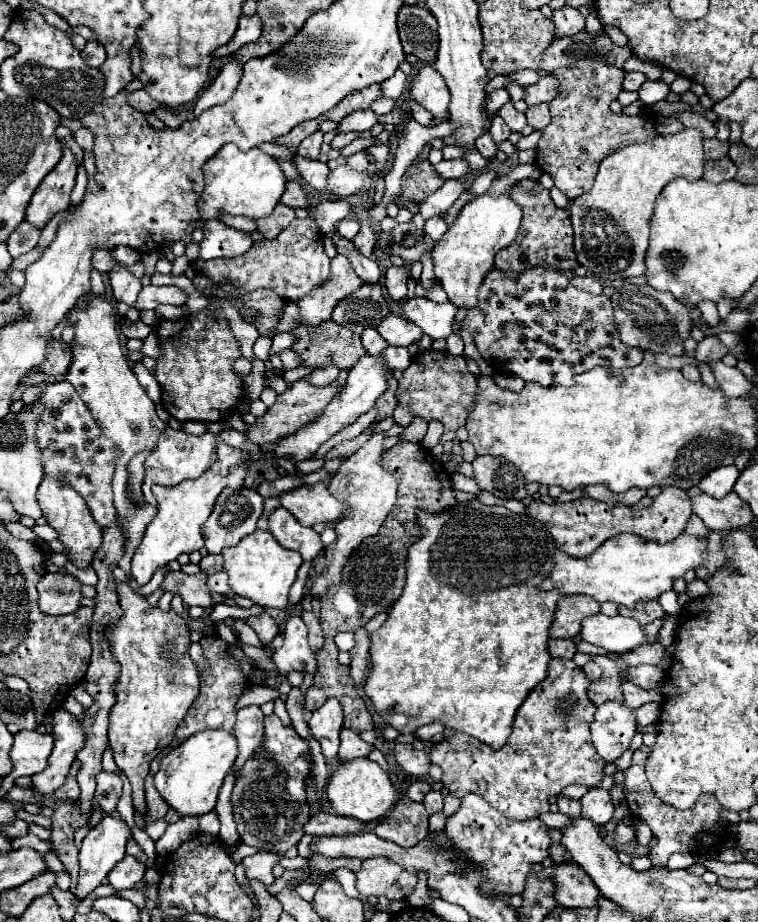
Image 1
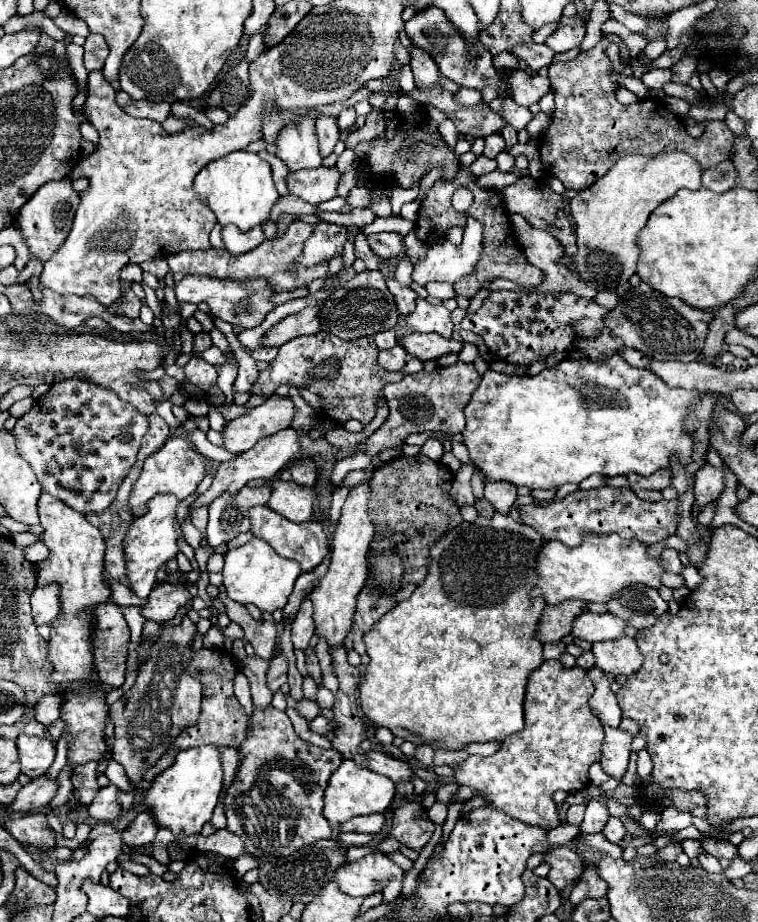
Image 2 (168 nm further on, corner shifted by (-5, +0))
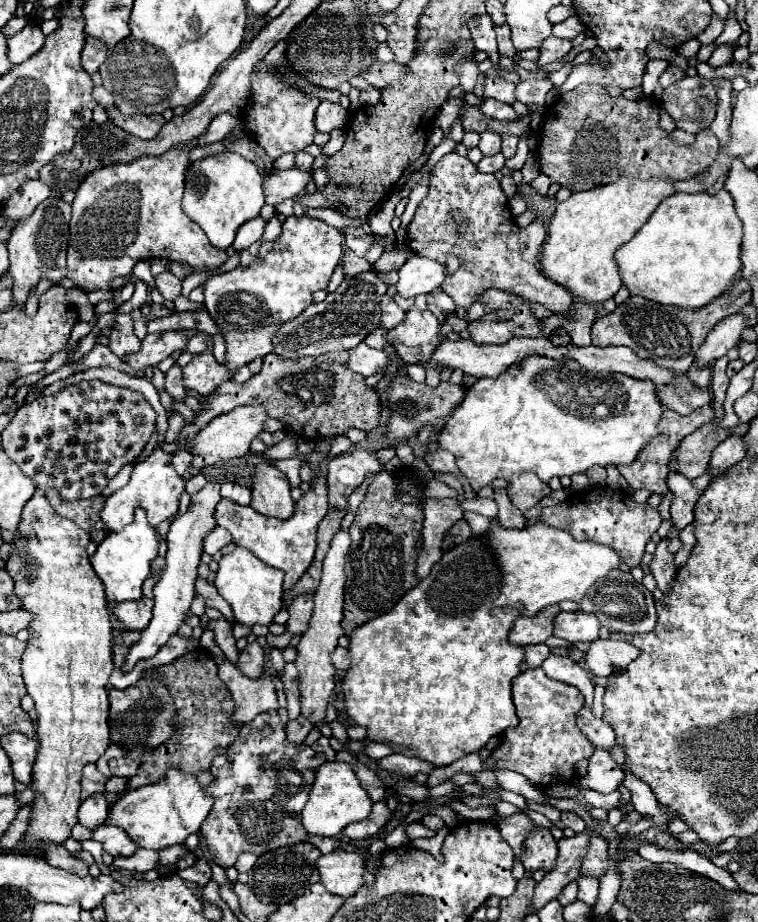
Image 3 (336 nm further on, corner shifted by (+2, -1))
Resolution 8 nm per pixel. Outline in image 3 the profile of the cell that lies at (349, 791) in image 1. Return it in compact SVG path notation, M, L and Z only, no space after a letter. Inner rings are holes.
M332 761L332 763L324 763L316 771L316 781L312 785L310 799L302 811L302 825L312 835L334 837L334 835L342 833L342 829L348 823L366 819L370 815L370 811L372 811L372 799L366 793L366 789L360 785L352 767L348 763Z

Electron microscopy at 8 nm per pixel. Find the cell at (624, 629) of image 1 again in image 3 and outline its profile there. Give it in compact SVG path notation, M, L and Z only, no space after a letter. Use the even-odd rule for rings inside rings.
M560 611L554 619L554 635L566 639L568 643L578 643L578 641L592 643L598 639L598 633L600 633L600 621L592 613Z

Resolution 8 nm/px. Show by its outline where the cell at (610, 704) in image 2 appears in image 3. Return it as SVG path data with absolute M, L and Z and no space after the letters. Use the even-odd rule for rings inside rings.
M584 705L580 711L578 711L578 727L582 729L582 733L588 735L588 739L592 741L594 747L602 747L602 749L612 749L616 745L616 735L612 731L612 725L606 723L604 719L598 719L594 717L592 713L592 707Z

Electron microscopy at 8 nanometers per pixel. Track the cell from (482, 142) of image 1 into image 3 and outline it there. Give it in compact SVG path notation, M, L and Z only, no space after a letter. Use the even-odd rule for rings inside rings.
M482 133L478 149L482 151L484 157L492 157L500 153L500 135L498 133Z

